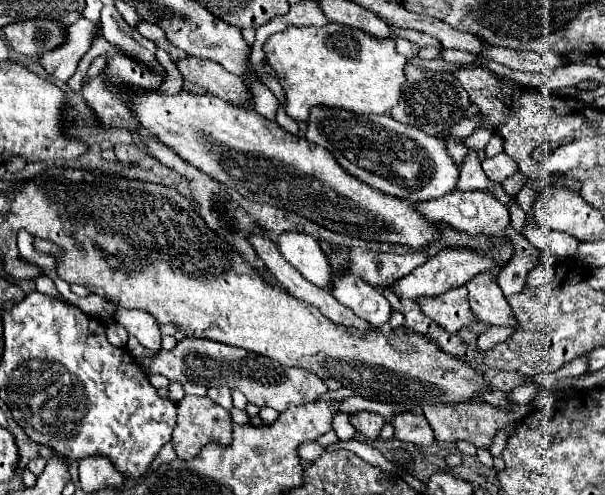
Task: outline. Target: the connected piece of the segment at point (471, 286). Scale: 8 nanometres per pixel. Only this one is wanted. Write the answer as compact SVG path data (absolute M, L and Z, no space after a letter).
M478 273L466 283L466 287L470 291L468 301L472 313L478 321L488 325L516 325L494 273Z

